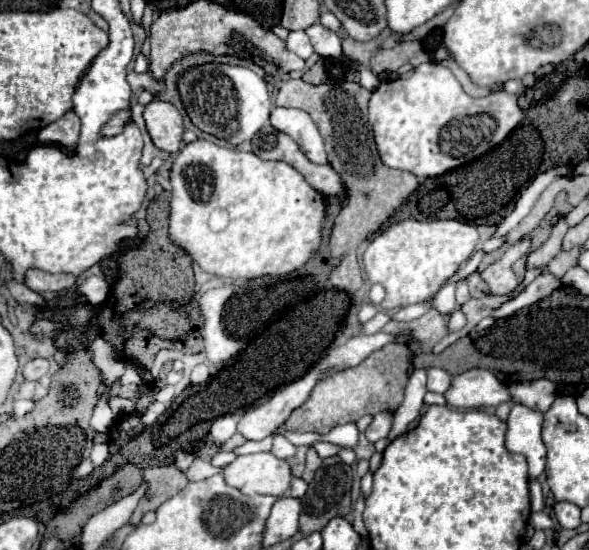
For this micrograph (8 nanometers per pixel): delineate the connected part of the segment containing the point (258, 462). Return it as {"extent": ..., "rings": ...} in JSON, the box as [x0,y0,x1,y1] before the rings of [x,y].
{"extent":[223,453,291,497],"rings":[[[253,453],[225,465],[223,477],[229,487],[245,495],[283,497],[291,483],[291,467],[273,453]]]}

